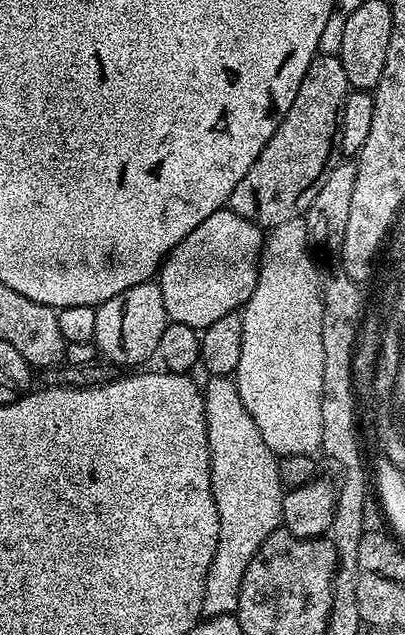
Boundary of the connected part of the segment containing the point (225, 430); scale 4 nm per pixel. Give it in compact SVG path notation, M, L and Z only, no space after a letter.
M208 375L202 383L206 405L206 433L210 445L210 481L214 505L218 505L218 549L206 575L202 609L207 618L235 615L242 577L250 557L258 553L270 533L281 530L286 488L280 481L278 456L262 441L254 417L238 397L238 385L231 375Z

